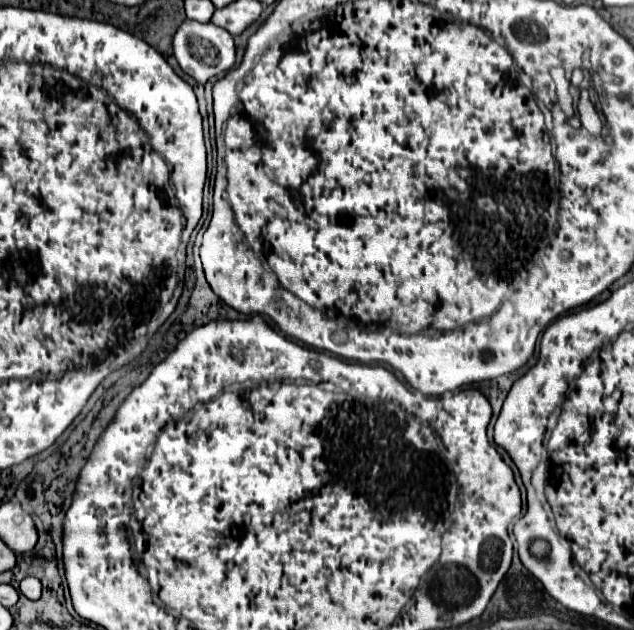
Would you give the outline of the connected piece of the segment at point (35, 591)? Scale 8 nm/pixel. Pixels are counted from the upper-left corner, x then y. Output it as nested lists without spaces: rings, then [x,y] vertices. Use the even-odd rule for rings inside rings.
[[[27,576],[21,580],[21,592],[29,598],[29,600],[39,600],[41,598],[41,580],[35,576]]]

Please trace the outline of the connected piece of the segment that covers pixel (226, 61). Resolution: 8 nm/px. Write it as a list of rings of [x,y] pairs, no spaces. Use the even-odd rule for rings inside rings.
[[[185,20],[173,36],[173,54],[175,54],[181,70],[185,74],[189,74],[191,78],[195,78],[199,84],[205,84],[213,76],[223,76],[235,64],[233,36],[229,32],[225,32],[223,28],[215,26],[213,22],[199,24],[193,20]]]

